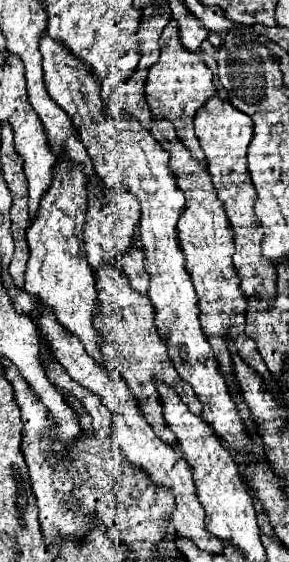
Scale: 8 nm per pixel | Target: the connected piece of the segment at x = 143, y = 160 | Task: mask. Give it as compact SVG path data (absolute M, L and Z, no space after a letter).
M45 32L39 40L39 52L43 54L47 92L77 126L79 138L87 148L93 168L105 182L107 190L125 186L133 196L137 196L141 204L139 238L143 242L145 270L149 274L149 298L155 308L159 332L167 340L167 348L179 376L193 386L195 396L199 398L199 402L203 402L203 420L211 424L215 434L232 449L240 453L250 453L253 440L246 430L243 430L243 422L239 418L235 402L227 390L215 354L205 340L205 334L199 324L195 288L191 286L189 274L185 270L185 258L177 240L177 220L179 214L183 214L183 192L177 188L175 172L169 168L169 154L141 126L141 122L133 120L133 116L113 118L113 114L103 110L97 78L87 64L67 52L67 46L63 46L63 42L53 40Z

